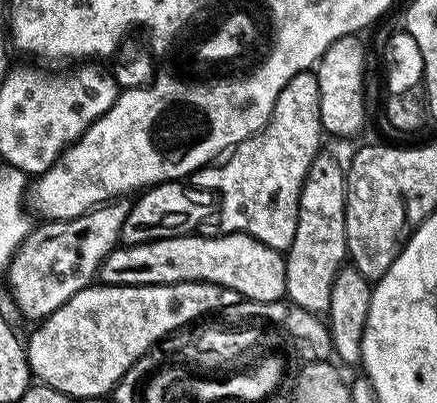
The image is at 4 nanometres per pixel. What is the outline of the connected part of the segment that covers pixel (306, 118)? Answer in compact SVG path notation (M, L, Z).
M314 70L302 71L281 89L267 124L244 143L236 143L226 156L227 163L208 165L195 172L193 182L197 186L219 191L223 198L218 230L224 235L245 234L274 250L287 252L297 233L303 182L309 165L320 154L319 135L323 134L319 76Z

